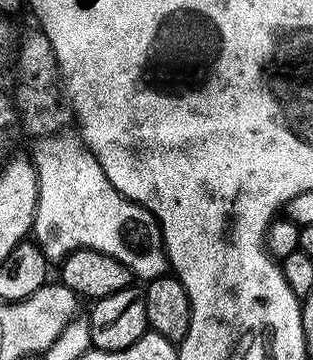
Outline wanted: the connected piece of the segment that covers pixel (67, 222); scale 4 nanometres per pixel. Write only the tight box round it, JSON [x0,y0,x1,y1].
[32,133,168,281]

